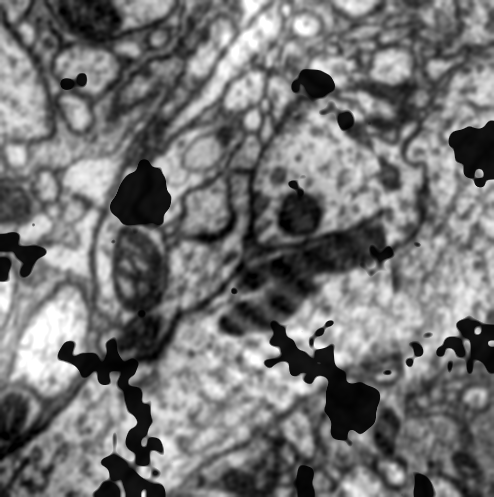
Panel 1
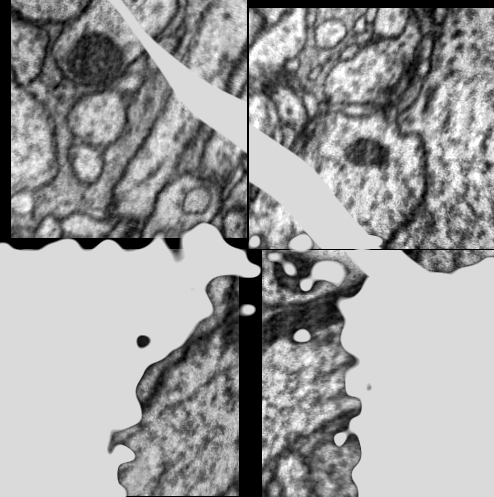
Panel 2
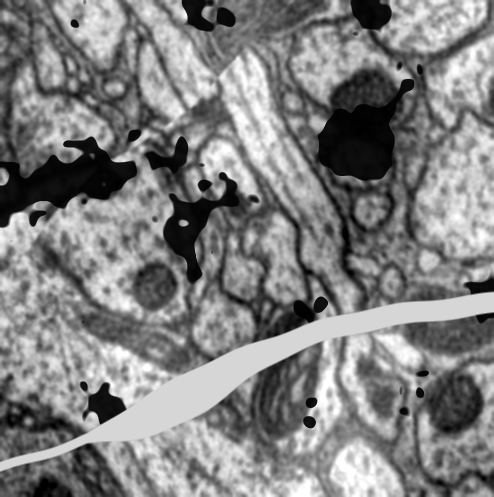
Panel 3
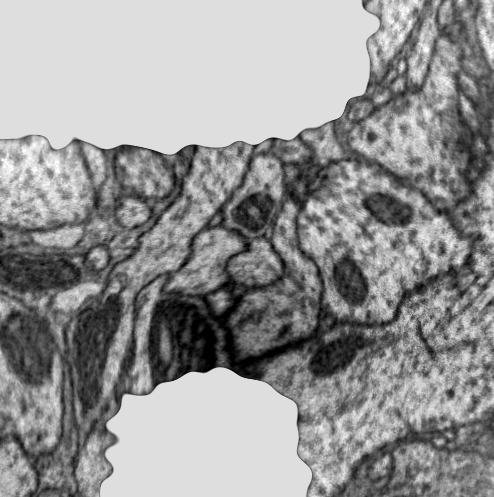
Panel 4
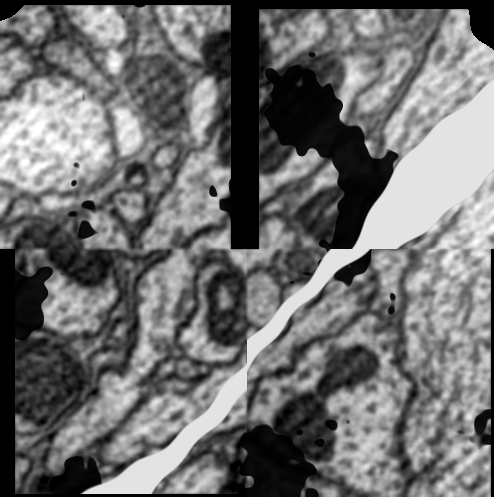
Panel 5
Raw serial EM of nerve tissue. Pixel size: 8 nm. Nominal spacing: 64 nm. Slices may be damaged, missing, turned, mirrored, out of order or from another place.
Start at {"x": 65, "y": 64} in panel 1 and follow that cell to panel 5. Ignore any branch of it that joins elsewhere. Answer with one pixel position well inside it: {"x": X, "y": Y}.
{"x": 104, "y": 238}

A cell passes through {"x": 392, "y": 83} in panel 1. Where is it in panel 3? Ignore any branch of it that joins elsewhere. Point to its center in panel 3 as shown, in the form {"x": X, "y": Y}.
{"x": 50, "y": 62}

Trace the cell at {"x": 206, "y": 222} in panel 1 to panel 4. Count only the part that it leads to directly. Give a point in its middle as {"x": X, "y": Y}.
{"x": 255, "y": 267}

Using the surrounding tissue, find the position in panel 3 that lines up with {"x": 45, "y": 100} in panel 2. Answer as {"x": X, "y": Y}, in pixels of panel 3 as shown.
{"x": 428, "y": 146}

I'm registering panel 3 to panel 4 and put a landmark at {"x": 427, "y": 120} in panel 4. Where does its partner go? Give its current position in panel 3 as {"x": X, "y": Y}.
{"x": 39, "y": 108}

